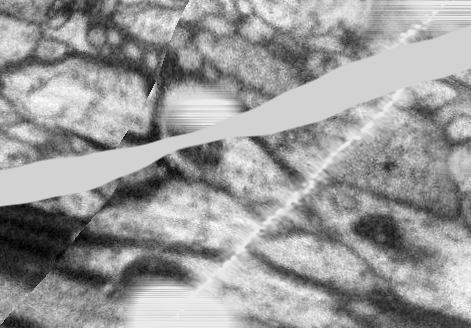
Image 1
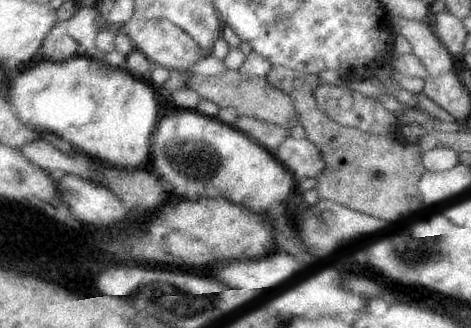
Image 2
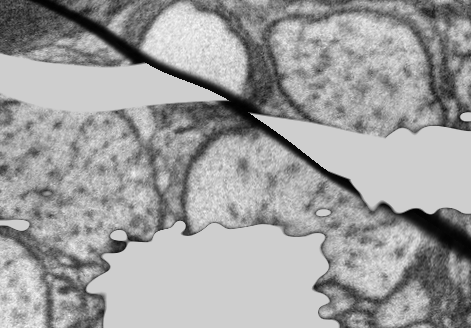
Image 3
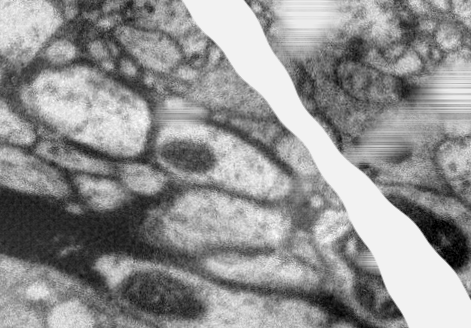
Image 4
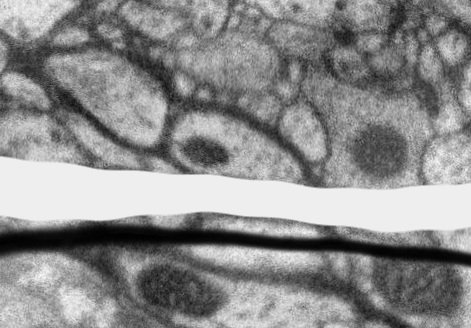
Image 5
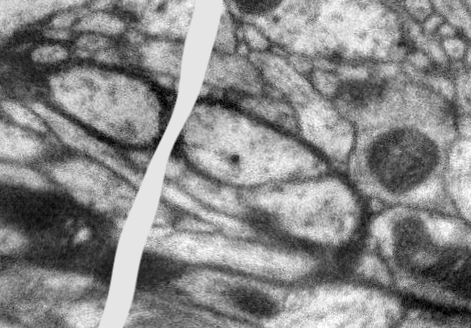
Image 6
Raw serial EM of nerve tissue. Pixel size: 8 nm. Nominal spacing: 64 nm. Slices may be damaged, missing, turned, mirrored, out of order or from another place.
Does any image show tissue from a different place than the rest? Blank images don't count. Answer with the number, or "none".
3

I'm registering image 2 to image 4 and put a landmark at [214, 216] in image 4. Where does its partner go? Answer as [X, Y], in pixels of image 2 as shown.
[219, 227]

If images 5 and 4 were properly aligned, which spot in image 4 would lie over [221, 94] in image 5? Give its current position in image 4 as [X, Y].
[206, 111]

